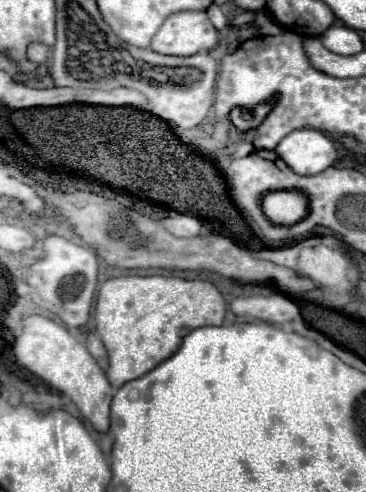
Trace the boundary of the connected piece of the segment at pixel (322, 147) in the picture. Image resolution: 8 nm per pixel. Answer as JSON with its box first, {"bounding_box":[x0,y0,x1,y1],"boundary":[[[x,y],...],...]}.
{"bounding_box":[274,127,338,175],"boundary":[[[310,127],[288,133],[274,151],[282,155],[298,175],[316,175],[338,161],[334,141],[326,133]]]}

